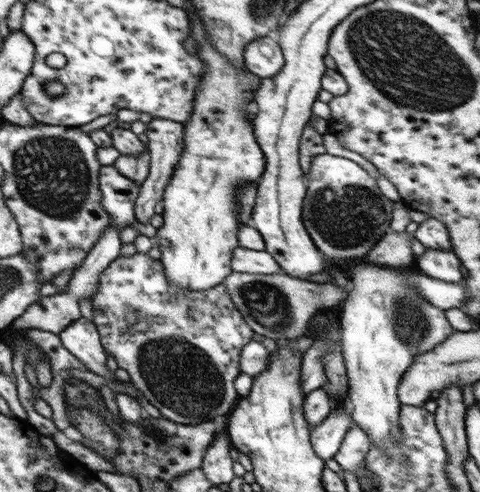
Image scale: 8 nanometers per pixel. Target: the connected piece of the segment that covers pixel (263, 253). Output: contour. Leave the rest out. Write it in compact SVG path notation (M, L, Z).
M240 246L232 252L231 267L233 272L246 274L272 275L282 272L281 266L267 250L250 250Z

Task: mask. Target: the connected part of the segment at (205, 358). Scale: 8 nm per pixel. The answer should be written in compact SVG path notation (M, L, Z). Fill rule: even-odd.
M136 253L132 256L119 256L109 264L106 270L102 271L99 276L97 291L91 296L91 301L94 309L93 322L98 329L102 347L114 358L119 368L126 370L130 375L130 380L136 386L139 393L147 399L147 402L152 404L154 408L160 411L162 418L170 420L175 424L180 425L198 425L204 422L209 422L219 419L222 415L229 413L236 402L240 399L234 386L235 379L240 373L240 353L244 349L245 344L248 344L254 338L254 331L247 323L245 316L236 308L232 302L231 296L227 291L224 283L217 284L208 290L187 290L178 289L170 284L165 275L165 268L161 260L152 259L148 253Z

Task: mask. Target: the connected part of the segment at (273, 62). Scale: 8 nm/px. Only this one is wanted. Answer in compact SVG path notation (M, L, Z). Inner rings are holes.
M275 35L263 36L249 42L244 51L244 58L247 70L261 78L273 77L285 63Z

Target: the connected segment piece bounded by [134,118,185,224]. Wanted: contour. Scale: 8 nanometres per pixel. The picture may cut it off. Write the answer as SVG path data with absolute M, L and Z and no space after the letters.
M154 118L148 123L145 133L148 137L147 146L151 156L149 175L140 185L134 212L135 220L142 222L142 224L150 224L150 218L154 216L154 208L156 208L158 202L163 200L165 186L174 172L175 163L179 161L180 155L182 155L185 126L167 118Z

